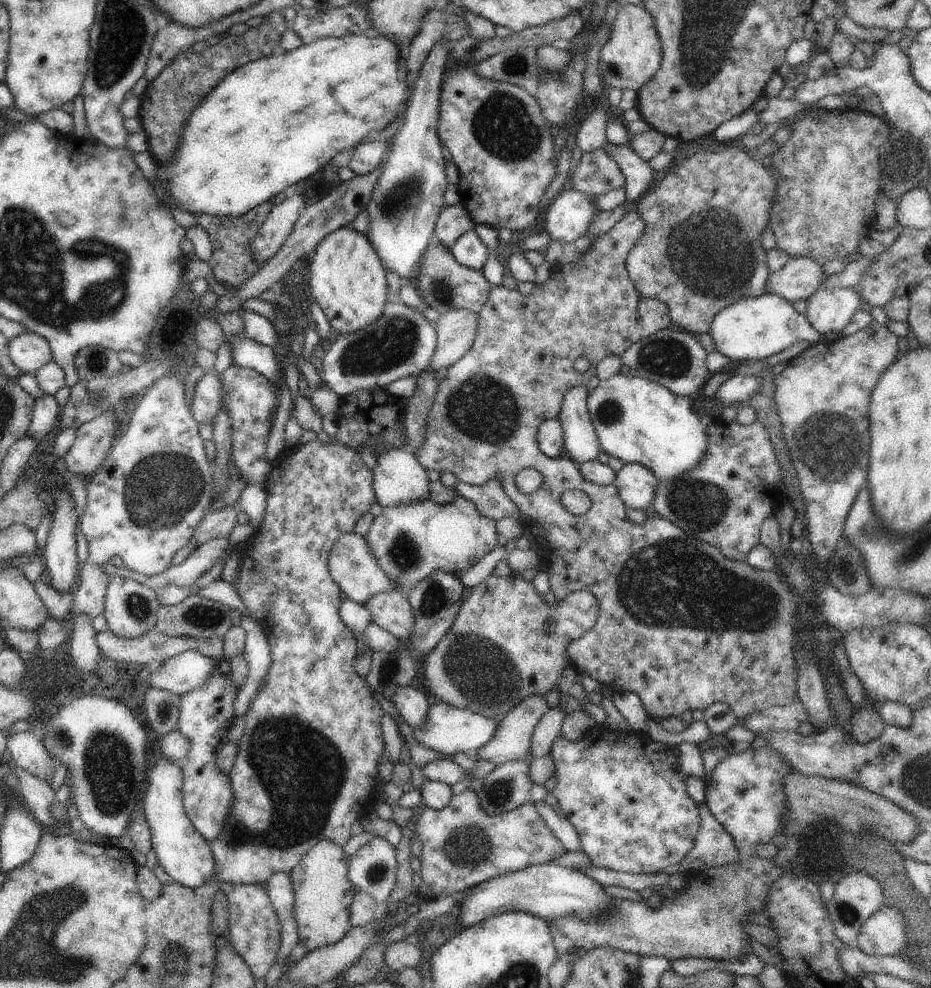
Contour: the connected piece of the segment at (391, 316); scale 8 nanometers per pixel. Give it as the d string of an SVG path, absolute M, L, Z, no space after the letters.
M398 300L386 302L382 314L368 326L350 334L340 335L331 344L323 357L324 378L330 389L344 398L356 391L389 385L406 376L418 376L430 366L437 347L437 330L434 323L426 319L422 307L410 307Z

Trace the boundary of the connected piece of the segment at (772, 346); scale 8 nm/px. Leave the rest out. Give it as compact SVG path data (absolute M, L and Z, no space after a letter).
M763 292L756 297L742 299L721 310L713 320L708 334L714 340L717 350L732 361L765 359L776 356L792 344L801 340L817 342L818 333L810 326L804 313L794 309L791 302L781 296Z

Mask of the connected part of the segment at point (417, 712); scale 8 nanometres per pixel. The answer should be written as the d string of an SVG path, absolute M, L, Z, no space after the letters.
M412 686L398 687L393 694L394 708L403 720L411 726L419 727L425 725L428 701L424 693L414 689Z

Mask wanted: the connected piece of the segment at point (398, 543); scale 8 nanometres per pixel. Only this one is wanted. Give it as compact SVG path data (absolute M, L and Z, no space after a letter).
M457 494L446 504L436 504L430 497L426 497L416 502L382 508L382 512L373 518L368 533L363 537L378 566L402 594L408 595L421 580L433 572L442 571L457 577L468 572L488 552L496 548L498 541L495 524L494 520L484 516L469 498L461 494Z

